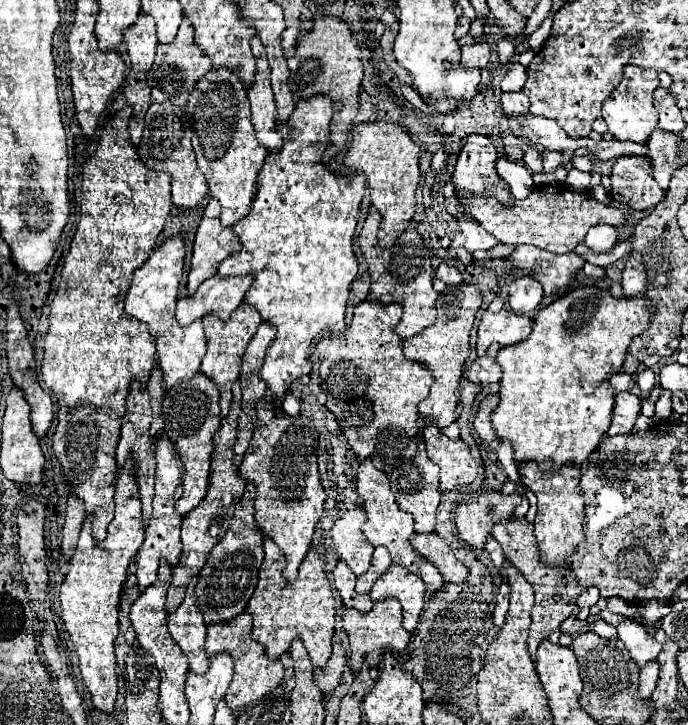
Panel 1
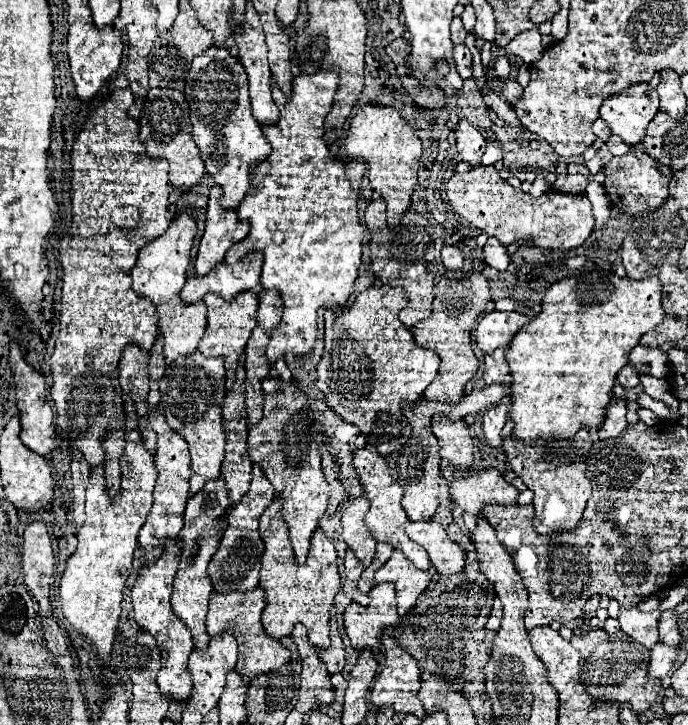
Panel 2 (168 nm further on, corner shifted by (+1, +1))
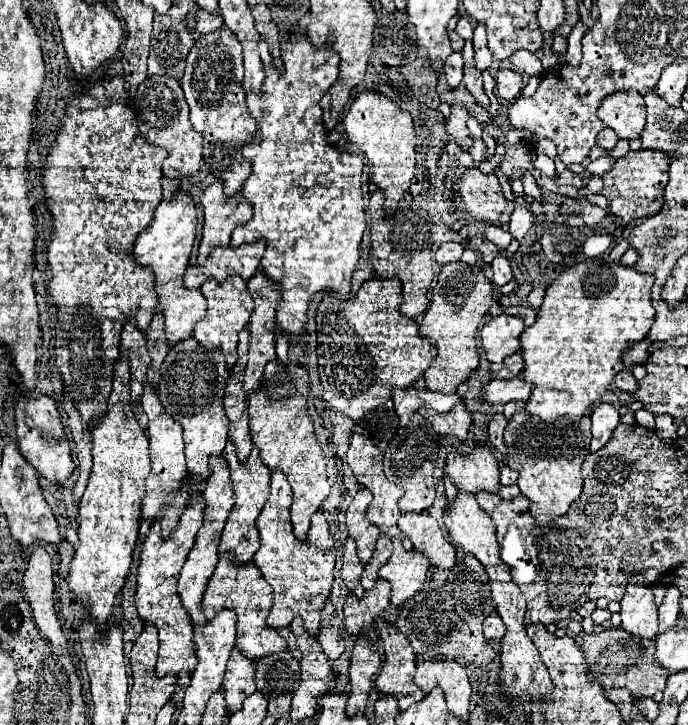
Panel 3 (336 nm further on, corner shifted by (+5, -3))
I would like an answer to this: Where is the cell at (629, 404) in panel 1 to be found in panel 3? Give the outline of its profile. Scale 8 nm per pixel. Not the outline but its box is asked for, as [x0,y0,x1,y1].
[590,404,620,450]

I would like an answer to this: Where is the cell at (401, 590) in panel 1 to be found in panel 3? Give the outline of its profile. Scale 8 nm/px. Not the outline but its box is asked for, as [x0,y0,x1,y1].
[378,538,430,606]

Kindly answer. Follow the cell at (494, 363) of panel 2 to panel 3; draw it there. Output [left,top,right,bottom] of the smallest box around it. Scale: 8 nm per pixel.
[490,354,522,380]

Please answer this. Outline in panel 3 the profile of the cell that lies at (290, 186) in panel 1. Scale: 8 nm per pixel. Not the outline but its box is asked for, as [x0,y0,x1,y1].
[232,34,366,338]

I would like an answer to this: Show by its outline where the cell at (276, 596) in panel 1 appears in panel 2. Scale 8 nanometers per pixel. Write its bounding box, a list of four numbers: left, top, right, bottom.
[260,496,340,648]

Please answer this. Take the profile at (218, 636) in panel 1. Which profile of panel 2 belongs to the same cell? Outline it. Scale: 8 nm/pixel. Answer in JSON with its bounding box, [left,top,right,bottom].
[206,586,290,680]

